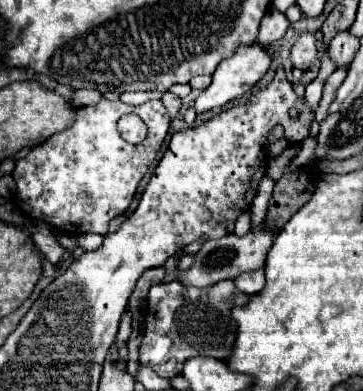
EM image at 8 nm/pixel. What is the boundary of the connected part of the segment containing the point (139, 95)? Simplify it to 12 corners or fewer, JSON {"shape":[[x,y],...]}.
{"shape":[[123,92],[120,100],[137,106],[160,99],[161,92]]}

